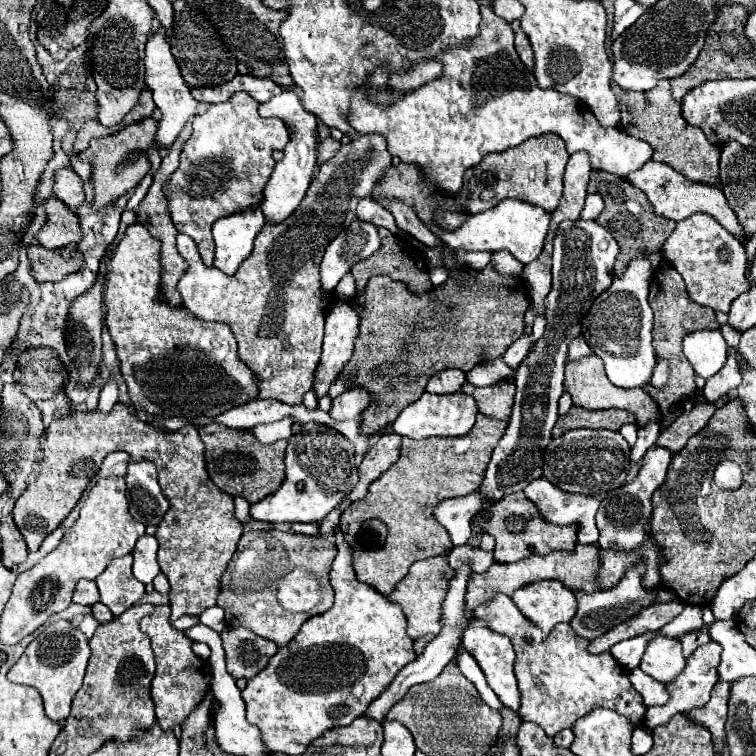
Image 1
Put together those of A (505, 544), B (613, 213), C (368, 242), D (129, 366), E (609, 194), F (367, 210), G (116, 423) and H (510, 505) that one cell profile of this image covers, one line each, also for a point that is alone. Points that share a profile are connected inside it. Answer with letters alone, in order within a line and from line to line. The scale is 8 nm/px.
A H
B E
C
D
F
G

